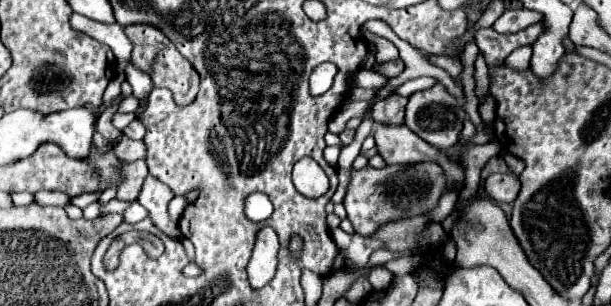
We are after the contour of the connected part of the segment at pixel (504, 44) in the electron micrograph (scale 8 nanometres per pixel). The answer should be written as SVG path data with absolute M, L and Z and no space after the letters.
M534 24L516 34L498 34L492 28L484 28L476 34L476 46L482 52L486 66L496 68L506 60L506 56L512 50L516 50L520 46L532 46L544 30L546 30L544 24Z

